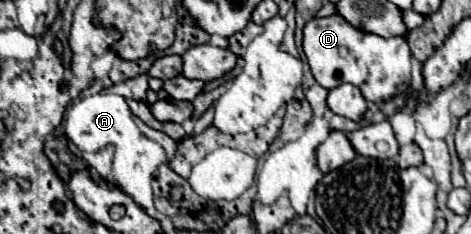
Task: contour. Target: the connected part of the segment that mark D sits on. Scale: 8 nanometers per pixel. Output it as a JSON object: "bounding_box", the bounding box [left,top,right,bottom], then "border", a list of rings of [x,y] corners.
{"bounding_box":[302,16,412,104],"border":[[[342,16],[312,18],[304,26],[302,50],[310,64],[312,76],[324,88],[336,88],[344,82],[360,88],[368,102],[384,104],[386,100],[402,94],[410,84],[412,54],[404,38],[382,38],[348,24]]]}

